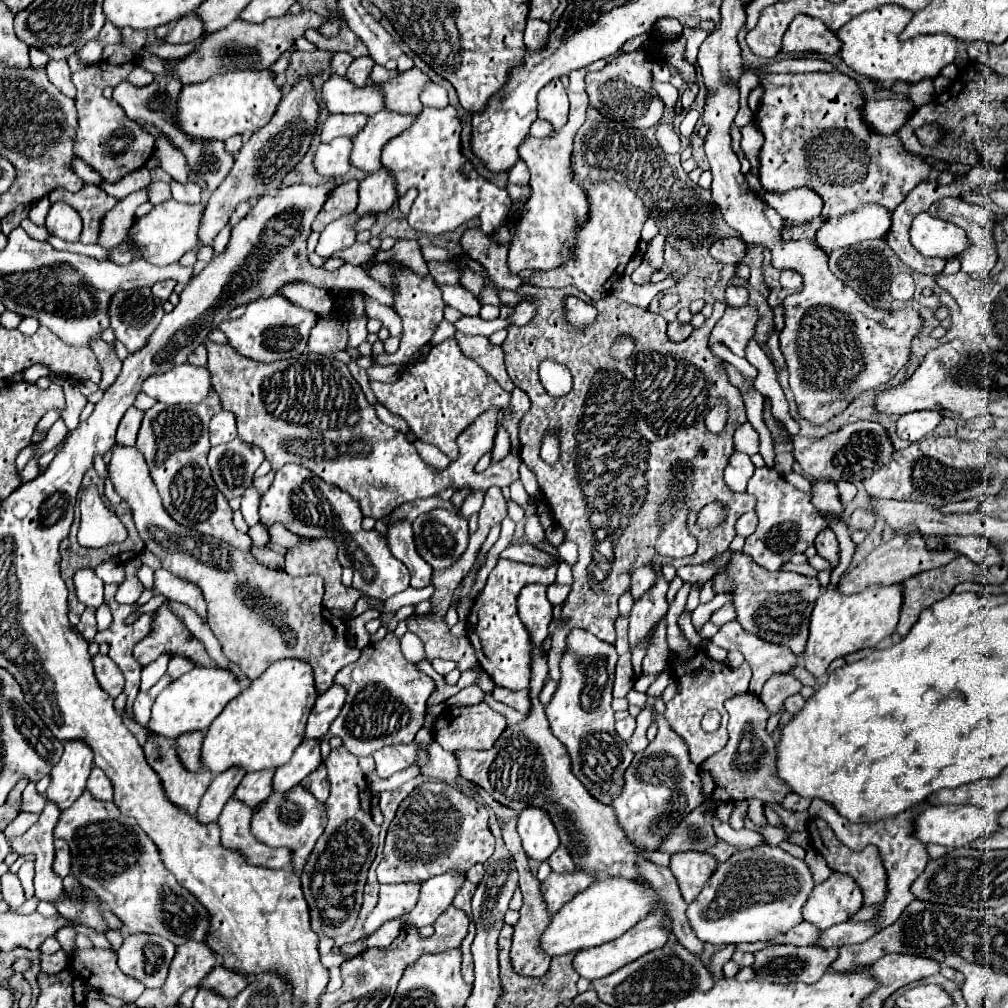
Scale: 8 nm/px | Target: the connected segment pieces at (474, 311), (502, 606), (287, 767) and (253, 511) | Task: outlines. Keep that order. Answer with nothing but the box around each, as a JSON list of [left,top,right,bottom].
[[442,286,480,316],[468,558,558,690],[274,738,322,792],[242,486,260,526]]

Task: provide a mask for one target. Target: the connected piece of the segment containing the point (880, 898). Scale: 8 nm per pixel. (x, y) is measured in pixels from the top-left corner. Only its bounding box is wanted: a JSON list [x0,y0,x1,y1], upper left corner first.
[808,818,888,906]

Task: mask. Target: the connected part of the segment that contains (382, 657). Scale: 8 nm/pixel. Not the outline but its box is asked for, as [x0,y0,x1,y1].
[330,632,436,758]

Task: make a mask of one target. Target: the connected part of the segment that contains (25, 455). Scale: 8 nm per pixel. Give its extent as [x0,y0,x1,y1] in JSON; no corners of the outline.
[16,418,68,470]

